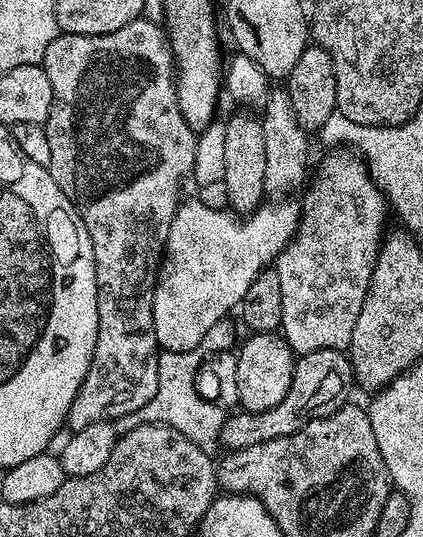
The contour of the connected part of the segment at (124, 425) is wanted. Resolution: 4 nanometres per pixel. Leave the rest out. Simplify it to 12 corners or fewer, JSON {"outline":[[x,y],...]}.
{"outline":[[160,352],[157,395],[116,434],[168,425],[214,450],[225,409],[206,401],[191,353]]}

